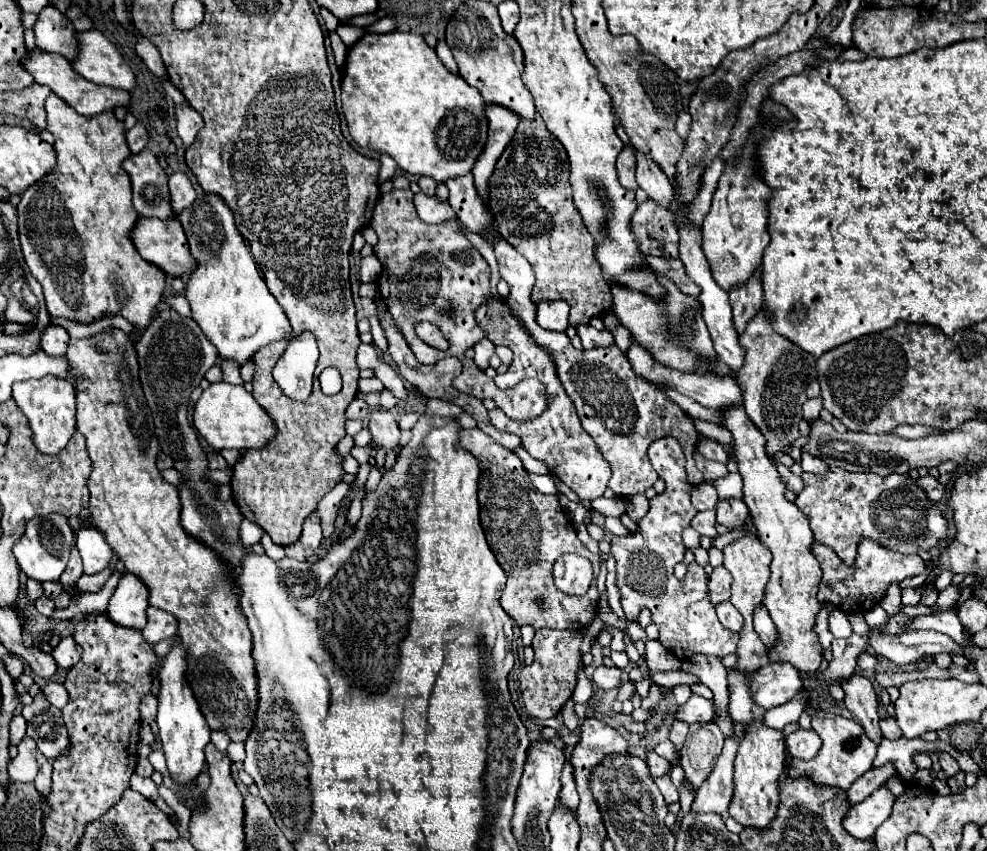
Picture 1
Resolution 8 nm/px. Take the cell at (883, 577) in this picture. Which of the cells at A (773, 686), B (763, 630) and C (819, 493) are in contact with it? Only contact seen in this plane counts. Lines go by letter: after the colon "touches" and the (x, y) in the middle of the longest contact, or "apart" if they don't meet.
A: apart
B: apart
C: touches (857, 550)

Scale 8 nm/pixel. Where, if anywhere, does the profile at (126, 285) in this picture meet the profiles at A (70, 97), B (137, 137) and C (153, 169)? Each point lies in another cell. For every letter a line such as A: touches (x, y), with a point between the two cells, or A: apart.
A: touches (78, 111)
B: touches (127, 143)
C: touches (131, 184)

